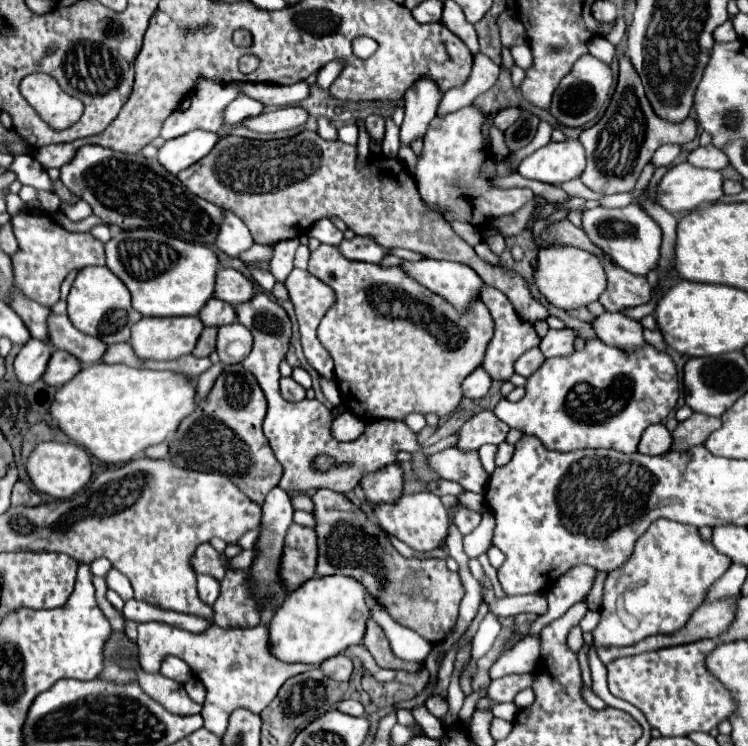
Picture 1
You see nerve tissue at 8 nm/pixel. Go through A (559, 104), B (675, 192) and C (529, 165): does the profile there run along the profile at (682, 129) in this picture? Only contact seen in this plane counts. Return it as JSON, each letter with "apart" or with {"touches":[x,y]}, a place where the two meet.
{"A":{"touches":[606,106]},"B":"apart","C":{"touches":[584,152]}}

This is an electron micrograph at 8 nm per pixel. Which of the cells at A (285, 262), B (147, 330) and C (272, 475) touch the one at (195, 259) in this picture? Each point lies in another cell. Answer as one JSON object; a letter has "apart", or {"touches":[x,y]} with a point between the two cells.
{"A":"apart","B":{"touches":[170,316]},"C":"apart"}

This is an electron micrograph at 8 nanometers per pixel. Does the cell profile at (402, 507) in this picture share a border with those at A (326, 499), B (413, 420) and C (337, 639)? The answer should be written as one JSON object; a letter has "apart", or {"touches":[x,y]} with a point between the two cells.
{"A":{"touches":[381,527]},"B":"apart","C":"apart"}

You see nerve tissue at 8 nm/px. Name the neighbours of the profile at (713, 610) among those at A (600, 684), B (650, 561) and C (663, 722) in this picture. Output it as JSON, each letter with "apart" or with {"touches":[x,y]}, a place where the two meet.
{"A":{"touches":[599,659]},"B":{"touches":[651,635]},"C":{"touches":[661,648]}}

